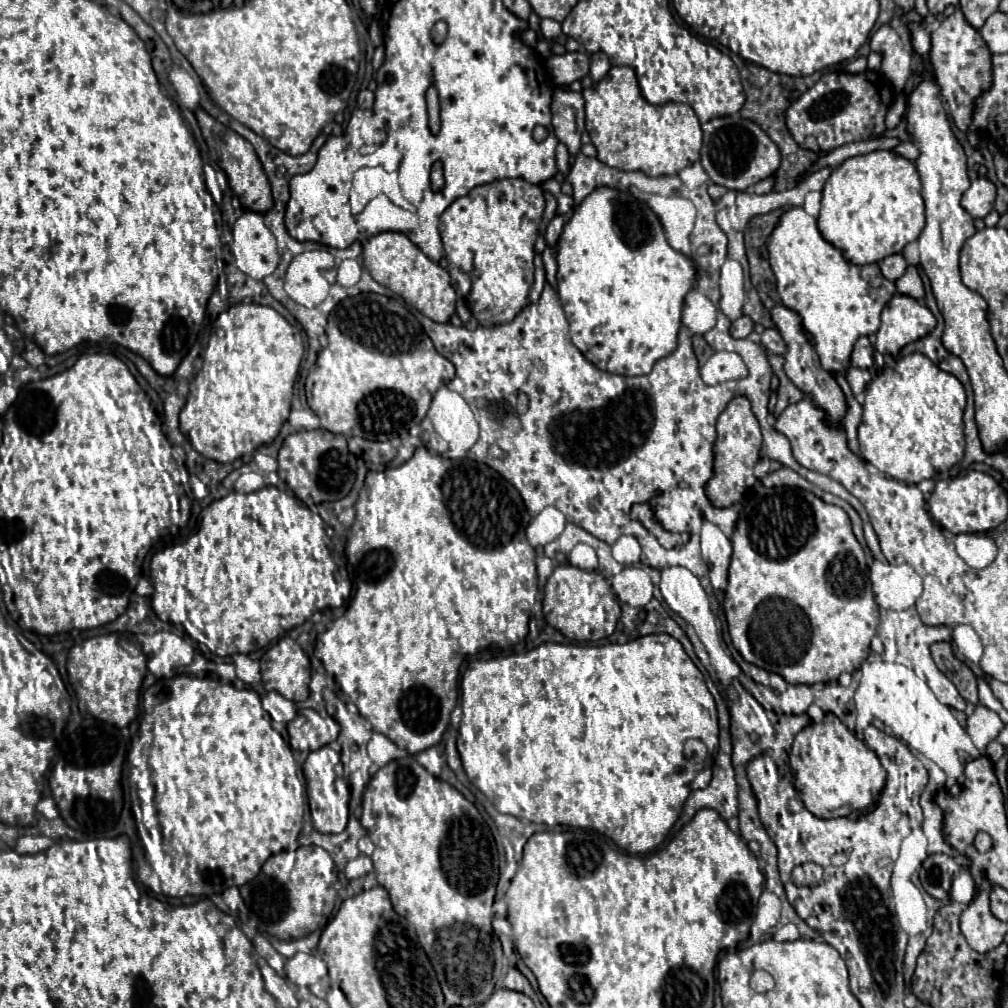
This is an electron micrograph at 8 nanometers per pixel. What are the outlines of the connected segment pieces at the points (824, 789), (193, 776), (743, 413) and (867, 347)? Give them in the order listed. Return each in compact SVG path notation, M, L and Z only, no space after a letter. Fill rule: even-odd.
M828 712L822 722L812 722L796 734L790 750L790 768L794 772L798 796L818 818L840 818L850 812L856 812L858 816L866 814L886 782L884 768L876 754L832 712Z
M184 674L176 676L174 680L172 678L158 680L144 692L142 704L144 712L139 729L131 741L127 766L131 808L138 830L136 836L139 835L141 839L141 842L134 842L132 854L138 870L138 880L148 890L174 898L182 898L188 894L220 894L230 886L244 886L246 882L250 882L272 854L298 848L298 834L302 830L302 814L304 814L305 785L297 774L298 768L288 741L272 728L268 714L264 718L260 696L254 690L236 688L210 676L196 678Z
M736 396L726 410L718 416L716 422L716 440L714 440L714 476L704 486L704 492L712 506L728 508L742 500L748 488L754 486L754 466L758 462L758 452L762 446L762 434L756 416L750 410L750 402L742 396Z
M866 336L858 338L858 342L854 346L852 366L862 368L862 370L868 370L868 368L874 366L874 348L872 348L872 344L870 344L870 340Z

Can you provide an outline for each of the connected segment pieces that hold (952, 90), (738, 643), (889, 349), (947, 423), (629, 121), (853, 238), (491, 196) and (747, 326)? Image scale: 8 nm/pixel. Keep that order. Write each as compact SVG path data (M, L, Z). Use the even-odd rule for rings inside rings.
M960 8L948 18L942 20L942 24L932 32L932 48L930 48L930 64L934 72L934 80L940 88L942 100L948 104L950 116L960 132L966 132L974 110L976 110L976 98L980 98L986 90L992 86L992 66L990 66L990 50L986 42L982 40L980 32L972 28Z
M760 482L754 486L752 496L746 498L744 502L746 504L742 504L740 518L738 518L734 534L732 534L734 552L732 552L728 588L726 588L726 600L724 600L724 612L726 612L728 630L730 630L734 648L742 654L742 658L746 662L750 662L750 664L754 664L758 668L764 668L768 672L780 674L790 684L834 682L834 680L838 680L838 676L842 672L854 674L870 654L870 640L872 640L872 636L876 634L876 628L878 628L878 604L874 602L864 550L862 550L862 546L858 544L858 540L856 540L856 536L852 532L852 524L850 524L848 514L842 508L834 506L834 504L822 502L812 492L806 492L806 490L800 490L800 488L788 488L788 486L766 488Z
M894 296L882 310L882 326L876 332L874 348L880 354L896 356L906 344L924 338L936 326L932 312L910 296Z
M924 354L902 358L894 370L876 376L866 390L864 414L858 426L864 462L910 484L948 472L964 456L964 406L966 394L956 376L940 370Z
M612 66L610 72L584 92L586 132L598 150L600 162L620 170L642 170L648 176L678 174L700 160L702 128L688 104L668 102L654 106L644 100L636 74L628 66Z
M876 150L854 156L832 170L824 190L818 228L822 236L844 250L852 264L880 262L890 254L902 252L924 228L922 182L916 166L892 150Z
M502 178L472 188L466 196L456 198L440 216L440 236L444 242L448 272L456 292L464 296L466 306L480 326L498 326L514 320L528 304L528 292L534 282L534 242L544 212L542 188L522 178Z
M748 316L734 320L730 326L730 334L735 339L746 338L754 329L754 322Z

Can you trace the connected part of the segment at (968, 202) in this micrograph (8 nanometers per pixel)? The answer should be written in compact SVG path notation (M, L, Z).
M976 178L970 188L962 196L964 210L970 212L972 218L984 218L996 200L996 186L988 178Z

